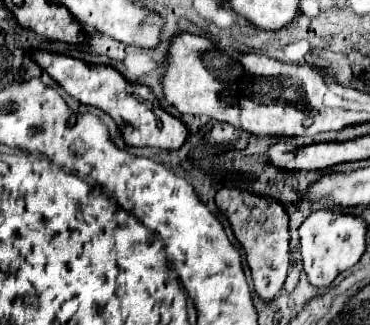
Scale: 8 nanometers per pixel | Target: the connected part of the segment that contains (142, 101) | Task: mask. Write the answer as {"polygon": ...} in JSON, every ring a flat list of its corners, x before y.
{"polygon":[[35,51,33,59,39,63,43,71,47,71,71,97,75,97,79,103,95,105,109,113,117,125,121,127,123,139,129,147,159,147,159,149,179,149,187,137,189,129,187,125,167,113,163,105,157,101,157,97,151,93,149,87,129,83,119,71,107,65,91,65,81,59,73,59,59,53,47,53,47,51]]}

